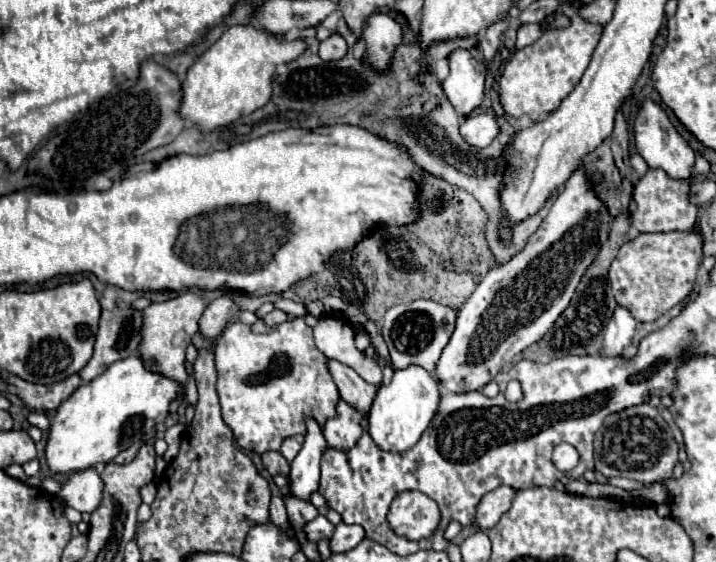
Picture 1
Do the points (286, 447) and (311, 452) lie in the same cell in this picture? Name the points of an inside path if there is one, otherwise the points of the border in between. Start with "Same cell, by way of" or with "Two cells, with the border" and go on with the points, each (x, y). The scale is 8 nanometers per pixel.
Two cells, with the border (290, 463), (297, 457), (297, 454), (299, 454), (299, 452), (301, 451), (304, 442), (304, 435)

